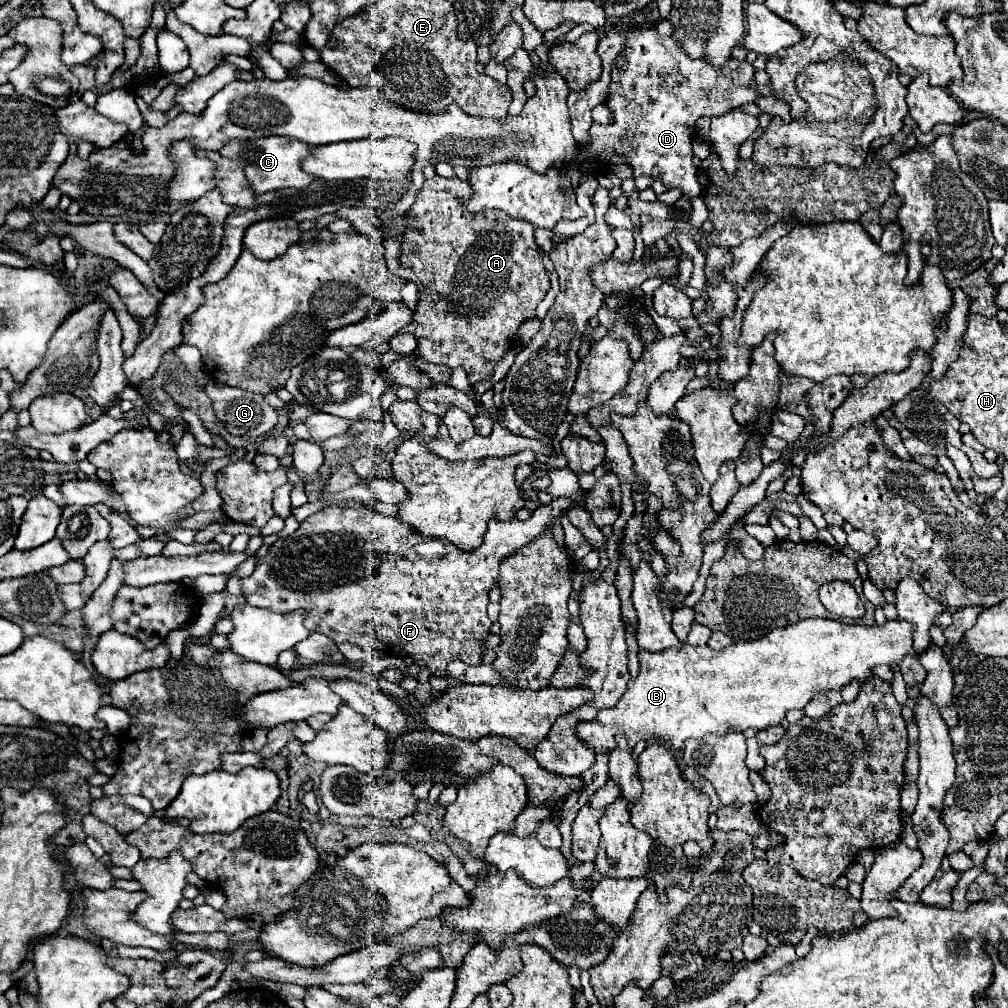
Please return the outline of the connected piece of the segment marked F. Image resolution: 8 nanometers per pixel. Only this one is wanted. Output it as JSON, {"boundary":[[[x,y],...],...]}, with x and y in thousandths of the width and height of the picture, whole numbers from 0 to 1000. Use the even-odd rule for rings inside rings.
{"boundary":[[[551,495],[545,501],[535,501],[523,517],[495,517],[489,513],[485,515],[481,537],[467,549],[455,547],[445,537],[420,533],[392,513],[382,513],[364,503],[322,503],[320,507],[307,511],[291,531],[277,533],[267,543],[251,570],[239,574],[241,592],[247,600],[271,604],[275,608],[301,604],[303,622],[307,626],[320,628],[332,638],[346,636],[360,644],[374,644],[382,650],[408,652],[414,660],[422,660],[430,670],[441,672],[441,662],[447,656],[459,656],[463,660],[477,658],[481,642],[475,634],[483,632],[487,622],[487,614],[483,612],[483,588],[491,582],[495,572],[497,553],[505,553],[509,547],[537,531],[547,521],[547,515],[563,509],[566,501],[564,495]]]}

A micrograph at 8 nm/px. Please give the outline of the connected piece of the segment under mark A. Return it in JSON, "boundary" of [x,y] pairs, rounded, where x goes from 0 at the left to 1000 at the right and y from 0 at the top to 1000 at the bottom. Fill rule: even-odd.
{"boundary":[[[432,174],[416,188],[412,201],[404,209],[406,227],[400,233],[396,263],[408,267],[420,283],[410,318],[398,326],[414,336],[412,350],[426,360],[457,364],[463,368],[465,380],[483,378],[501,348],[511,340],[513,326],[519,318],[533,314],[533,303],[545,289],[545,275],[539,265],[535,245],[529,237],[531,225],[523,219],[507,217],[497,209],[481,209],[465,213],[459,207],[459,193],[467,191],[467,184],[453,176],[441,178]]]}

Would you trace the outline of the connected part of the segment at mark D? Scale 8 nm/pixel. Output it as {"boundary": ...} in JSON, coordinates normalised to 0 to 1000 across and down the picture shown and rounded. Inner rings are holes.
{"boundary":[[[648,27],[644,29],[630,29],[620,33],[620,47],[608,63],[606,70],[606,84],[602,106],[610,112],[608,124],[586,124],[584,128],[584,144],[576,146],[574,156],[584,156],[582,160],[570,160],[563,166],[564,180],[574,184],[574,178],[580,170],[594,172],[598,166],[604,164],[608,154],[620,156],[620,160],[628,168],[628,176],[642,174],[646,178],[654,178],[662,188],[674,188],[682,195],[691,195],[695,191],[695,184],[691,182],[691,166],[688,164],[688,150],[686,140],[689,132],[689,122],[693,116],[711,116],[721,112],[733,104],[747,102],[751,98],[751,88],[747,80],[747,64],[741,61],[723,59],[719,64],[703,64],[695,59],[686,59],[668,37],[654,35]]]}

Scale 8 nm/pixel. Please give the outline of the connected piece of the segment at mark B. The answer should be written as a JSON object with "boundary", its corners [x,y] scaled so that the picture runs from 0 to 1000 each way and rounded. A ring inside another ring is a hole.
{"boundary":[[[811,612],[797,614],[797,616],[787,618],[787,620],[781,620],[781,622],[767,624],[757,634],[751,634],[751,636],[745,636],[745,638],[727,638],[727,640],[715,644],[715,646],[707,646],[703,642],[688,642],[688,640],[678,640],[674,646],[672,644],[660,644],[660,646],[652,646],[652,648],[634,644],[634,648],[632,648],[632,652],[634,652],[634,670],[632,670],[632,674],[626,674],[624,676],[622,686],[618,688],[618,691],[612,695],[610,701],[596,703],[594,705],[594,711],[590,711],[588,715],[576,715],[576,717],[572,717],[570,719],[570,729],[582,741],[586,741],[594,749],[594,747],[606,747],[610,743],[610,731],[612,729],[618,729],[624,735],[624,743],[628,743],[634,735],[648,735],[648,737],[658,737],[664,743],[678,743],[678,737],[682,733],[686,733],[686,731],[697,733],[703,727],[707,727],[707,729],[719,729],[723,725],[739,725],[743,721],[747,721],[747,723],[761,723],[765,719],[773,719],[773,715],[779,713],[779,707],[783,703],[797,703],[809,688],[832,686],[844,674],[858,676],[858,674],[866,672],[866,668],[864,668],[864,662],[866,660],[872,660],[872,658],[886,660],[886,658],[892,658],[898,650],[908,650],[908,646],[904,642],[904,620],[900,616],[894,616],[892,614],[892,616],[880,616],[876,622],[870,622],[870,620],[860,622],[860,620],[848,620],[848,618],[834,618],[834,616],[826,616],[826,614],[811,614]]]}

